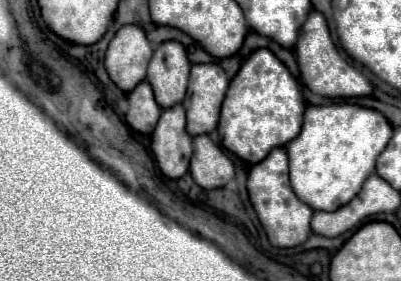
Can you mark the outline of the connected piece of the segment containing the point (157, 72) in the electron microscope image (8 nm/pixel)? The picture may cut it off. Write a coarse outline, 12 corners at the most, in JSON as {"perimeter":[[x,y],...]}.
{"perimeter":[[163,42],[147,82],[161,108],[183,102],[191,62],[179,42]]}

